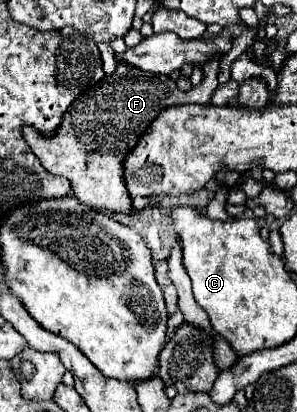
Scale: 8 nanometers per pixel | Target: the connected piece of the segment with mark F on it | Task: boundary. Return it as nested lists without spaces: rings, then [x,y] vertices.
[[[220,56],[202,68],[204,82],[210,82],[210,86],[200,84],[188,92],[180,90],[166,74],[146,74],[132,66],[118,66],[112,76],[104,76],[102,82],[96,82],[88,92],[70,104],[70,110],[62,118],[62,126],[58,126],[58,134],[46,138],[46,134],[38,134],[34,126],[22,126],[22,134],[50,174],[70,180],[72,192],[82,204],[100,212],[110,210],[132,214],[132,200],[122,178],[124,158],[134,148],[140,134],[146,132],[150,122],[164,108],[186,102],[210,102],[214,90],[218,88],[219,62]]]

